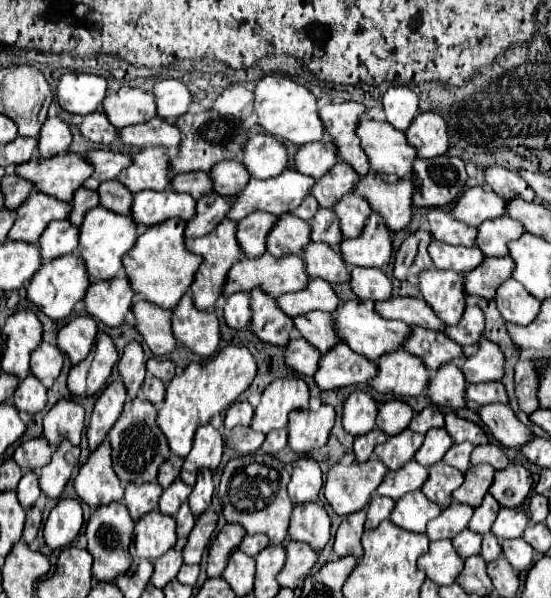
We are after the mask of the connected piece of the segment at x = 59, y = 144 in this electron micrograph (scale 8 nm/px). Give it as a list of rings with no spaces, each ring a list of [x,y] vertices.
[[[60,117],[46,119],[40,133],[38,133],[38,155],[44,159],[50,159],[70,147],[72,141],[70,127]]]

